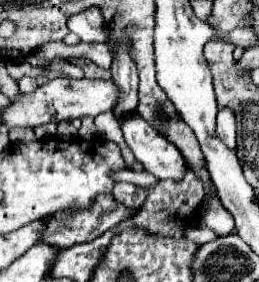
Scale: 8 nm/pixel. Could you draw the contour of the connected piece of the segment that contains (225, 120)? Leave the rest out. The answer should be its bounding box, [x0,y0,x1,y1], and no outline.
[217,108,235,150]

